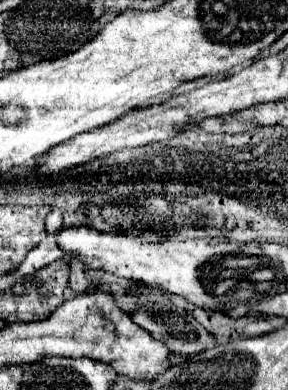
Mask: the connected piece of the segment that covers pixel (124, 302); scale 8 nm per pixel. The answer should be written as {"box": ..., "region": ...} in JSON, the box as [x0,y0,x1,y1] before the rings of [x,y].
{"box":[115,294,137,314],"region":[[[123,294],[121,298],[115,298],[117,300],[117,306],[125,312],[125,314],[133,314],[133,312],[137,312],[137,298],[135,296],[131,296],[131,294]]]}

